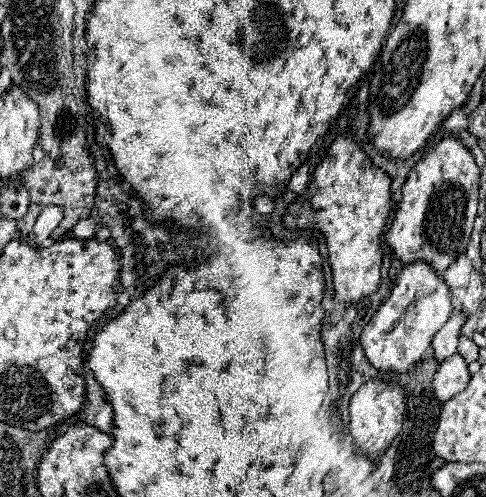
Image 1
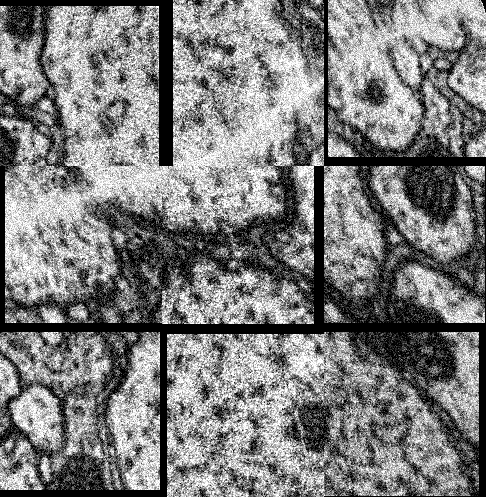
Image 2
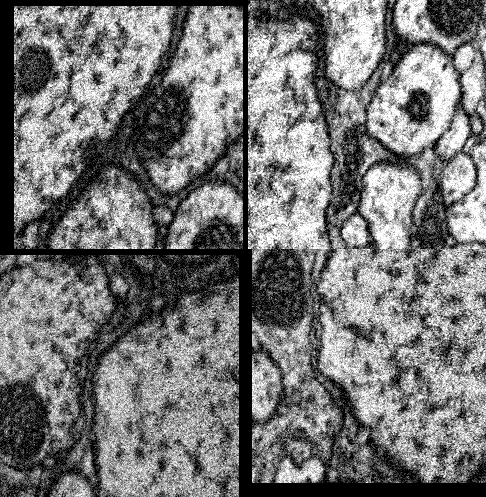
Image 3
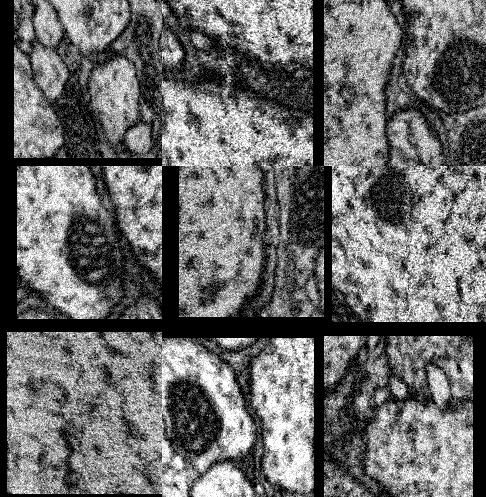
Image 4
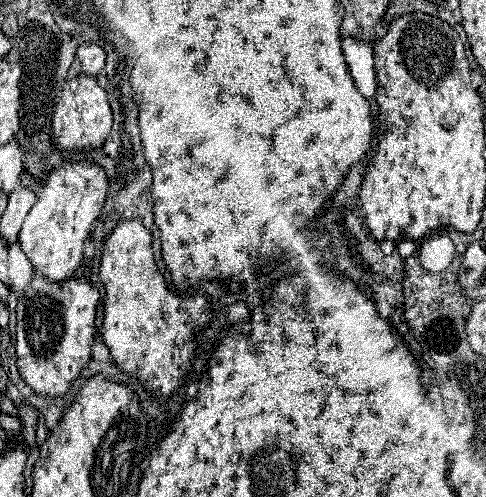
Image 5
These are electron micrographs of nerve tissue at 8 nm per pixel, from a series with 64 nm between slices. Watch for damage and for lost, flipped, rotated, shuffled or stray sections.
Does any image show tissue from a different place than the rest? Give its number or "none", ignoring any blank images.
none

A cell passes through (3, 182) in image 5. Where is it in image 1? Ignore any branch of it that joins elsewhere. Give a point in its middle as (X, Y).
(452, 376)

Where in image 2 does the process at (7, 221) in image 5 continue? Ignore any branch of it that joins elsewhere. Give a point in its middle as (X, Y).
(409, 68)

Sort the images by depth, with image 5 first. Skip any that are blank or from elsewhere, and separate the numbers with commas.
5, 1, 4, 2, 3

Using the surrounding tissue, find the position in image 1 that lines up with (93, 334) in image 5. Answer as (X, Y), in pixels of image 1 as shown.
(403, 194)

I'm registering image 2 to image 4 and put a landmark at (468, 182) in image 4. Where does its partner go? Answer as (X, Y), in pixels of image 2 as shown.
(245, 474)

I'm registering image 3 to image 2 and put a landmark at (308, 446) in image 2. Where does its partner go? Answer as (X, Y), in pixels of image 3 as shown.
(19, 48)

